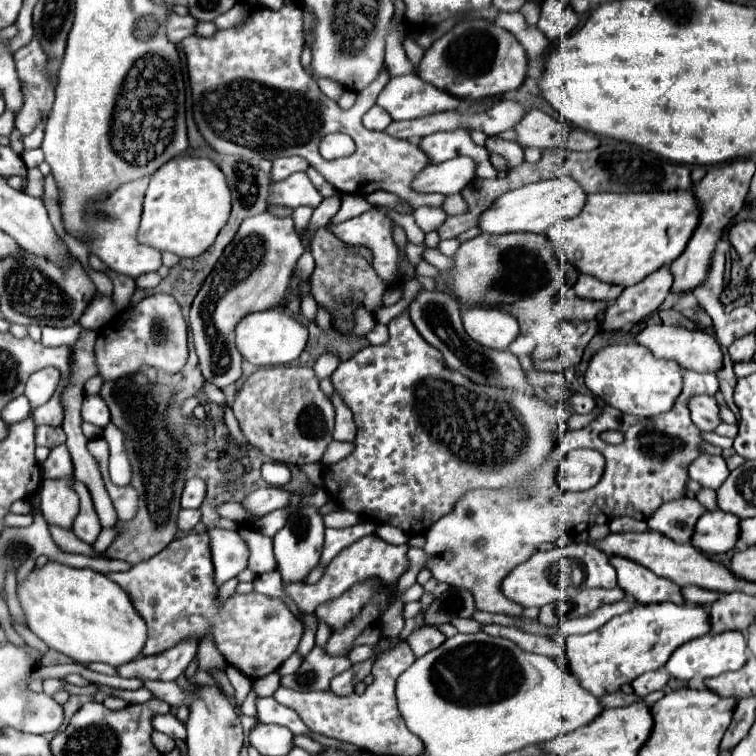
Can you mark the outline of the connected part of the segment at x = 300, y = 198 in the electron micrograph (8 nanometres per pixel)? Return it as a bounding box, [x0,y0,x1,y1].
[269,172,321,208]

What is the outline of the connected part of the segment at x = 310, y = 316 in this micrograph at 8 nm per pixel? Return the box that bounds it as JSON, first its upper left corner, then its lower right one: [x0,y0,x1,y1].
[301,296,317,320]

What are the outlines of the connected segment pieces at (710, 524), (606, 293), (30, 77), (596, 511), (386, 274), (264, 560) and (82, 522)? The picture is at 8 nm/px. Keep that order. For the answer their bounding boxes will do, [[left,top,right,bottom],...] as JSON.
[[693,510,739,554],[575,274,623,302],[15,40,55,134],[423,370,719,616],[329,206,401,286],[239,528,275,576],[71,482,101,544]]

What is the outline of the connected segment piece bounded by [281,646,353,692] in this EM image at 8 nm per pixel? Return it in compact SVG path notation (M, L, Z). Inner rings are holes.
M315 646L295 674L281 678L281 686L301 690L301 692L329 690L331 678L341 674L343 670L349 670L351 666L353 664L349 658L345 658L345 656L343 658L331 658L329 654L325 654L325 650Z

